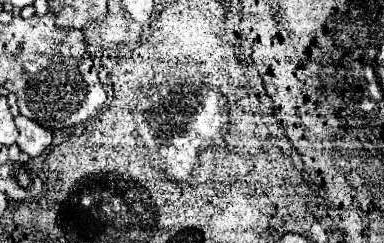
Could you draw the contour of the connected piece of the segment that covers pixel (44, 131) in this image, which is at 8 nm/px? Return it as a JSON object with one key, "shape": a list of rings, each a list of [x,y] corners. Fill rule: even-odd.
{"shape":[[[18,116],[16,126],[20,130],[20,136],[18,136],[16,144],[28,156],[38,156],[52,144],[52,132],[48,128],[36,124],[34,120]]]}

